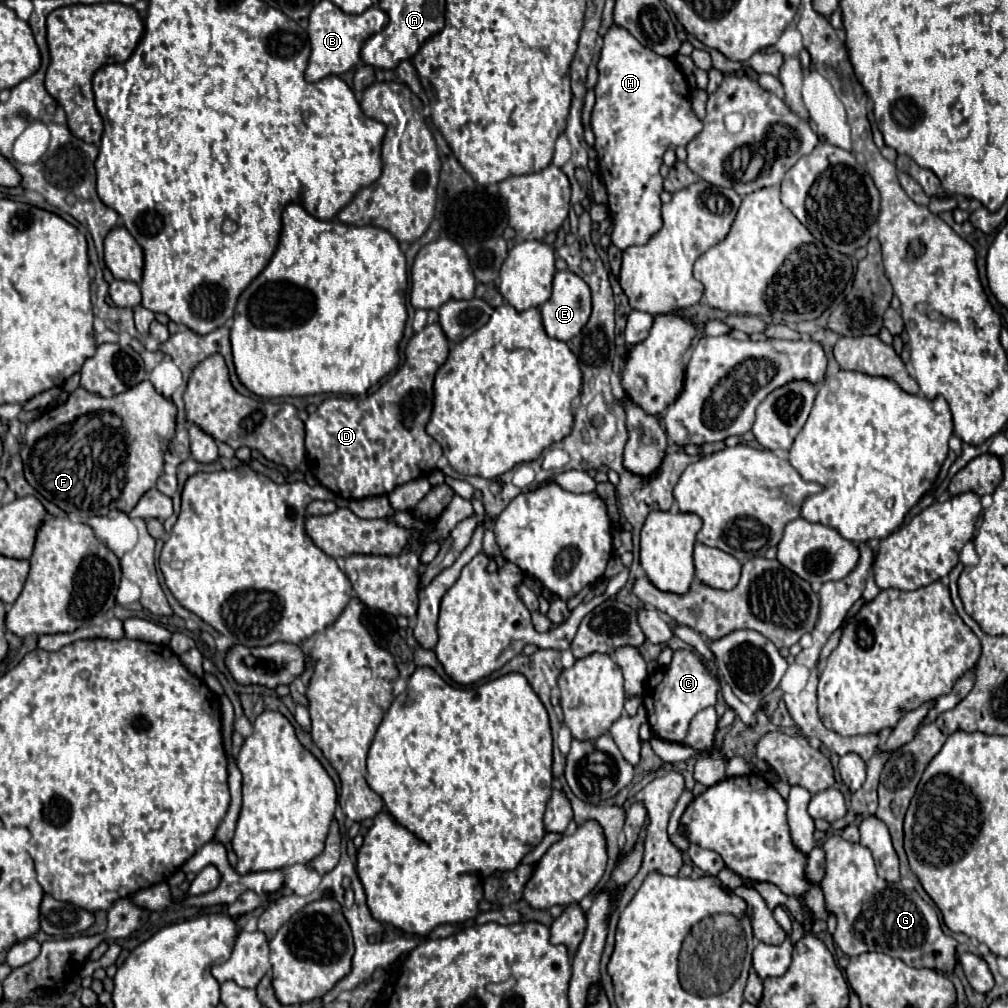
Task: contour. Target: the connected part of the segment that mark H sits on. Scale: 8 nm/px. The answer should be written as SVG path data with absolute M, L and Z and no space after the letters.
M611 26L603 38L601 60L597 64L599 80L595 86L595 106L591 114L591 128L595 132L595 150L599 160L599 170L609 194L609 212L613 218L611 240L619 250L635 244L645 244L663 228L661 218L661 192L663 178L659 174L663 154L667 148L687 146L701 130L703 122L695 116L687 80L675 60L655 54L651 48L641 46L625 28Z

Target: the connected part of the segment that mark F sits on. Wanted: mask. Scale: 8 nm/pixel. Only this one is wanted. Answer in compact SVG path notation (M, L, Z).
M143 380L141 384L129 388L127 392L121 392L117 396L111 396L111 398L103 398L103 396L97 396L97 394L89 394L85 388L77 388L75 392L69 394L67 402L55 406L55 408L49 408L45 410L37 420L29 422L27 424L27 432L25 432L25 440L23 440L23 446L21 446L21 458L23 458L23 466L25 466L25 480L49 502L57 504L63 512L67 514L77 514L81 516L83 520L91 518L91 516L105 516L109 514L111 510L121 510L121 512L131 512L131 508L139 502L139 498L151 490L155 484L157 484L157 478L163 474L163 452L165 448L169 446L171 438L175 436L175 414L177 414L177 408L171 400L167 400L165 396L161 396L153 384L149 380Z

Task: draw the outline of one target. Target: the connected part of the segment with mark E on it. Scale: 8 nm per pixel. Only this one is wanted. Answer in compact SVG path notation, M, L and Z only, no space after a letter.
M559 270L553 278L551 298L541 306L543 326L551 338L569 342L581 332L591 314L589 286L571 270Z

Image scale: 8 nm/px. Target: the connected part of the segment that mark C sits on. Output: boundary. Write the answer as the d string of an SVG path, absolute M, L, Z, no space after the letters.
M689 650L673 652L671 666L653 672L643 692L643 704L647 708L647 720L653 734L665 742L683 744L693 716L707 706L715 706L717 692L719 692L717 678L703 666L697 654Z

